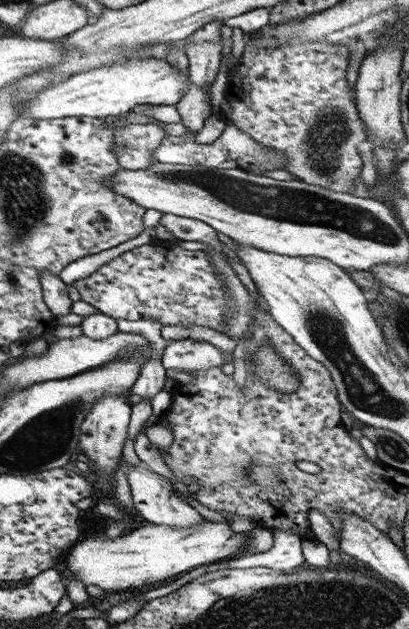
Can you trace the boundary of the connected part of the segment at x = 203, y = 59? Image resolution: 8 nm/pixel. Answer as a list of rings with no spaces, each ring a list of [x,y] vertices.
[[[222,19],[205,23],[184,39],[188,83],[208,89],[208,92],[220,64],[219,27],[222,24]]]

